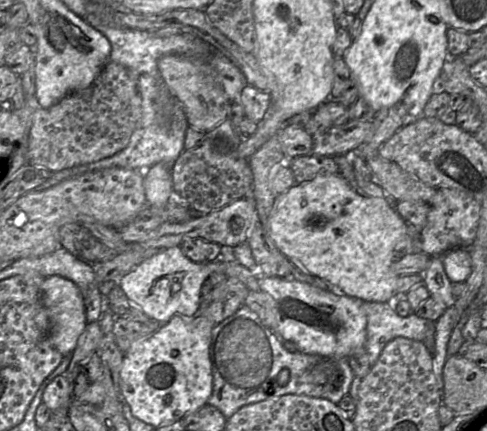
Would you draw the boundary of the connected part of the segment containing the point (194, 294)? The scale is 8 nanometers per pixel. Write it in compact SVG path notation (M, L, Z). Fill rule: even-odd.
M180 247L161 250L144 260L119 277L117 285L126 297L152 321L165 323L175 316L189 319L197 314L200 305L201 286L213 272L239 279L249 291L260 291L258 277L254 276L249 269L243 267L237 260L217 259L208 263L195 263L183 254Z

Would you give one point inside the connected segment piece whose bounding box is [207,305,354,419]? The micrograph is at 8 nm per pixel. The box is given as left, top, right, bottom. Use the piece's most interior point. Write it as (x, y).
(249, 364)

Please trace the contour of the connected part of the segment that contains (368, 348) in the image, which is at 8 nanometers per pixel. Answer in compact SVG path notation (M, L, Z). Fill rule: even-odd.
M364 302L367 316L367 333L364 349L370 368L376 363L384 347L397 337L423 342L435 323L414 313L400 317L394 310L394 302Z

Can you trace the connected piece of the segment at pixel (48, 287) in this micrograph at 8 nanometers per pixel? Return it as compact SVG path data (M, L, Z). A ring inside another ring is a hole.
M58 275L44 278L41 291L50 321L49 340L63 356L69 355L88 324L83 296L74 282Z

